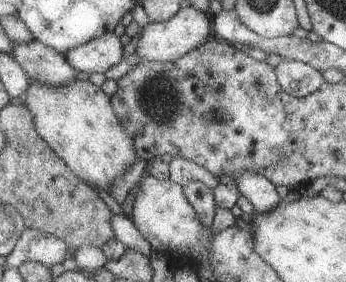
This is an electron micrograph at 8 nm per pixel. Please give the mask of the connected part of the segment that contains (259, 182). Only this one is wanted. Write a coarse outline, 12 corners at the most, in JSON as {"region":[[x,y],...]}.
{"region":[[235,175],[254,214],[273,212],[284,199],[263,175]]}

